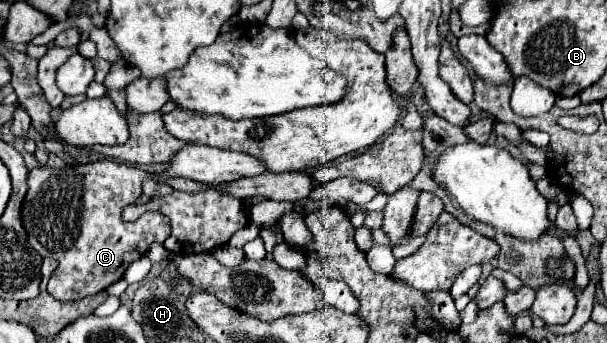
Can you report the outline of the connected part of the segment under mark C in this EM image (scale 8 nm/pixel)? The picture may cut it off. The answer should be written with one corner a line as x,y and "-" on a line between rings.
93,162
81,166
65,168
33,168
27,176
27,194
23,198
21,222
27,230
27,242
37,250
39,256
49,256
57,260
57,270
51,274
47,292
59,302
71,302
85,296
93,296
105,290
109,284
123,278
127,266
149,250
153,242
165,242
171,234
170,221
159,212
146,212
134,222
123,222
123,208
135,204
141,196
141,186
145,180
155,180
155,174
149,174
137,166
119,164
119,162

